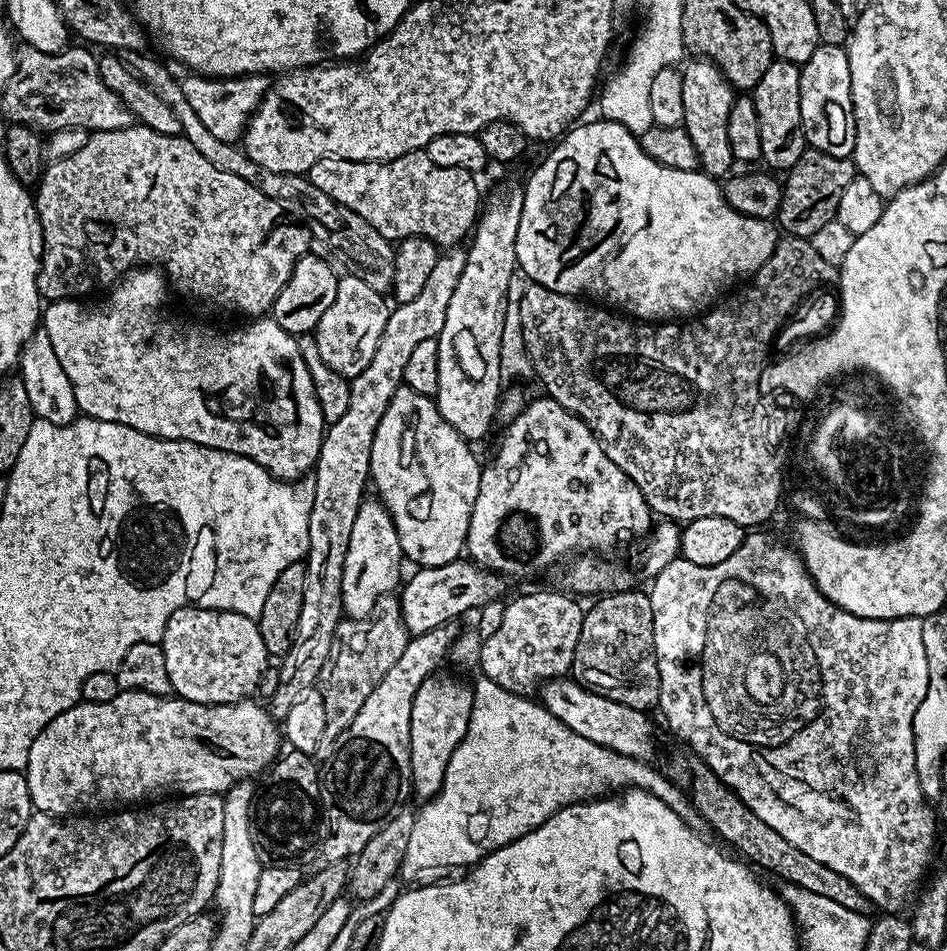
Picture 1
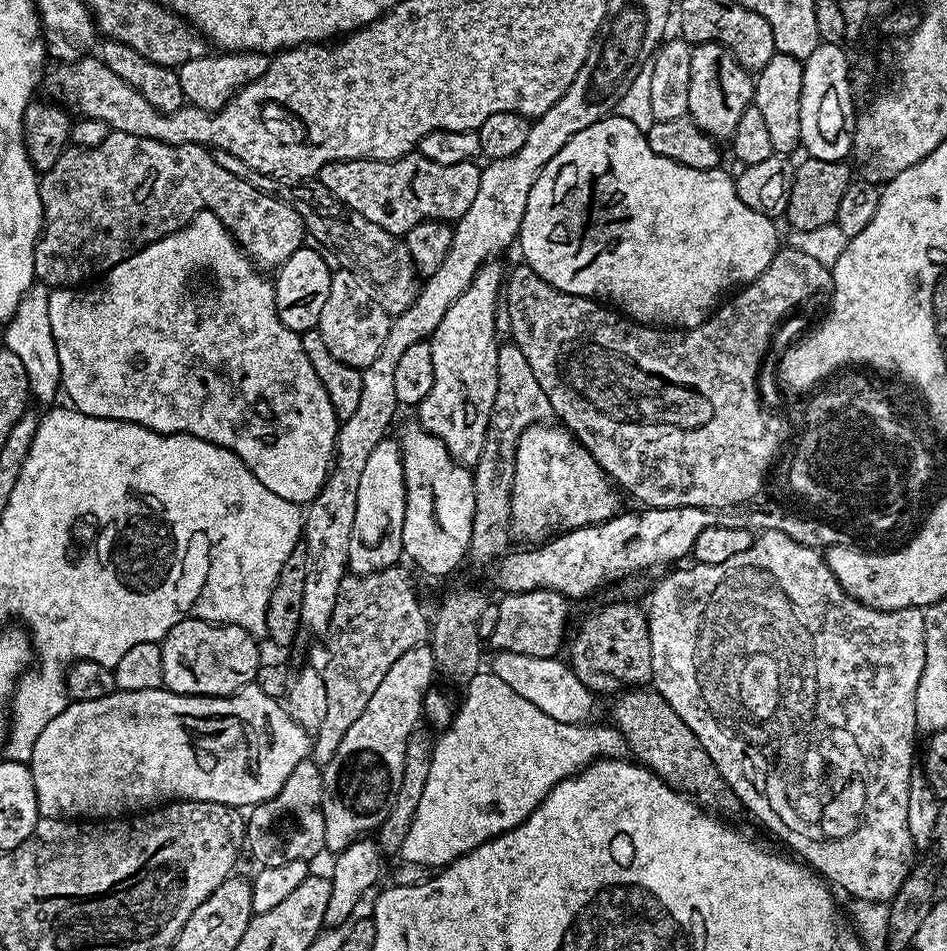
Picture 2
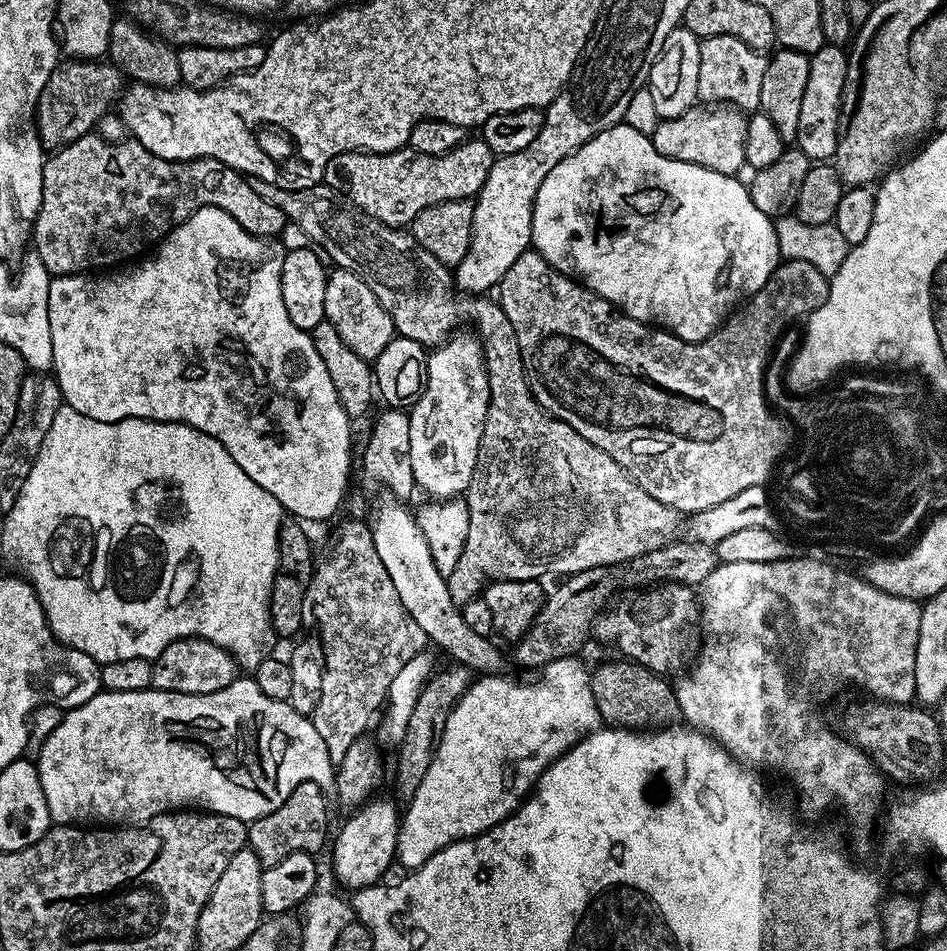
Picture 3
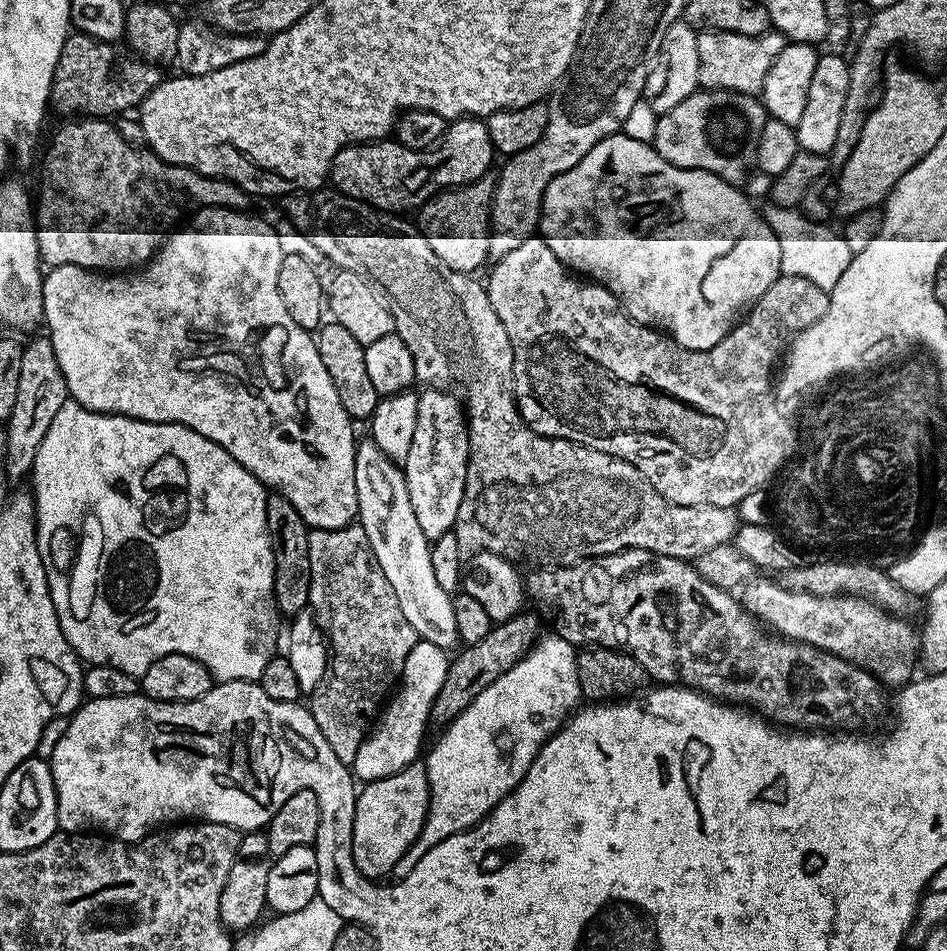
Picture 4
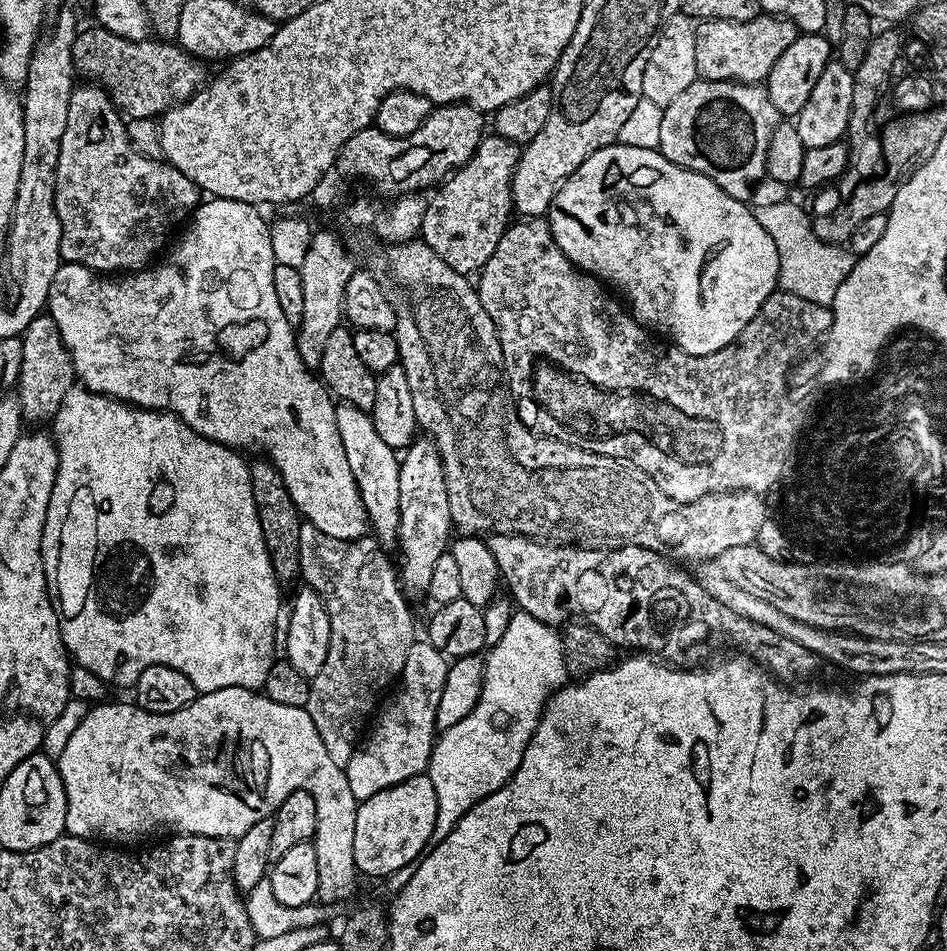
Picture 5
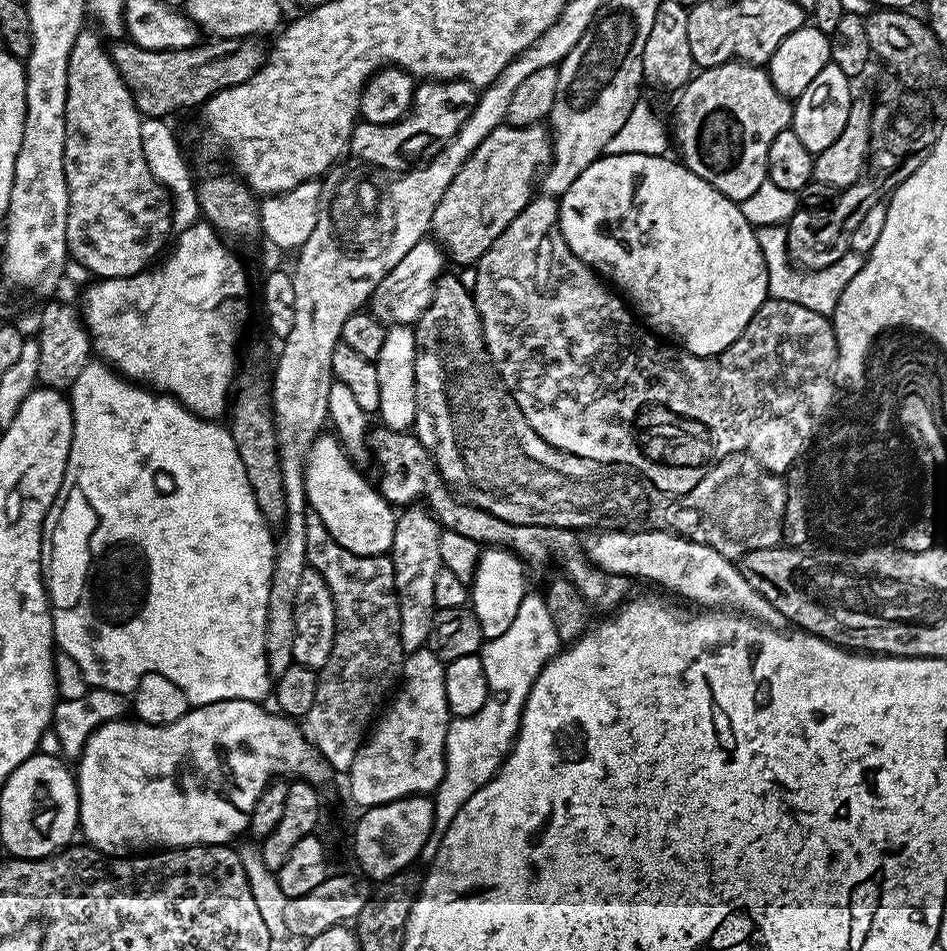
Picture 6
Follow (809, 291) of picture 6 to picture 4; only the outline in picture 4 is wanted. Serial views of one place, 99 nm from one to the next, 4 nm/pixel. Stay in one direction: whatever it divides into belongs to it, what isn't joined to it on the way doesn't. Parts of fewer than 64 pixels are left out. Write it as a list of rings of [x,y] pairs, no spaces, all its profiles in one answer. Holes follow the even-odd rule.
[[[772,204],[768,209],[763,209],[762,215],[770,226],[770,230],[778,238],[778,246],[782,250],[781,273],[794,278],[806,278],[806,282],[814,282],[814,286],[818,286],[823,292],[831,293],[832,288],[838,286],[838,278],[846,274],[846,266],[850,266],[854,255],[850,246],[846,246],[843,235],[837,229],[835,232],[834,229],[827,228],[829,226],[827,223],[809,220],[803,211],[796,208],[783,208]]]

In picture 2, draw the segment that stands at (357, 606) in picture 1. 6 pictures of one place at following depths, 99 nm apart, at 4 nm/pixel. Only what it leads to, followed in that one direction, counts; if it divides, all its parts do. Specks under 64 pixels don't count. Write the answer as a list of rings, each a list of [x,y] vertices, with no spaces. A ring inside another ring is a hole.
[[[385,438],[374,446],[358,485],[358,506],[354,510],[354,530],[350,534],[349,569],[357,576],[380,572],[399,565],[404,556],[402,522],[406,518],[406,486],[400,442]]]

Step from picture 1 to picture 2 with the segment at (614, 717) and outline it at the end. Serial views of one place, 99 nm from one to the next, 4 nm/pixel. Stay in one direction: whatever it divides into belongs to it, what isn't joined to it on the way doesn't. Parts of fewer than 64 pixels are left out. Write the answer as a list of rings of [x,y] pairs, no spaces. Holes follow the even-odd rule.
[[[493,651],[492,664],[490,670],[510,690],[522,694],[526,702],[534,702],[542,714],[550,714],[554,722],[563,724],[586,724],[593,719],[596,712],[597,697],[594,693],[583,685],[582,682],[573,674],[572,669],[567,663],[556,656],[546,658],[534,658],[530,654],[514,654],[513,652]]]

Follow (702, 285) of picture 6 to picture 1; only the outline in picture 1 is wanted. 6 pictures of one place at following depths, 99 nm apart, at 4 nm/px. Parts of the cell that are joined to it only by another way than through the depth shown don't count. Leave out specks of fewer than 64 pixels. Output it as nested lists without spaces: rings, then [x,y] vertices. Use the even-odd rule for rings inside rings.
[[[603,118],[595,119],[589,124],[577,123],[559,137],[555,145],[557,148],[533,170],[528,185],[523,185],[524,205],[522,222],[518,222],[516,262],[519,271],[531,283],[540,284],[546,290],[554,290],[558,294],[591,298],[609,309],[619,310],[640,322],[672,322],[677,318],[695,317],[713,307],[729,289],[739,285],[745,278],[751,277],[752,273],[762,266],[762,262],[770,258],[778,239],[778,232],[775,227],[771,228],[773,225],[769,221],[738,214],[738,210],[734,210],[726,202],[723,187],[713,177],[699,170],[694,172],[670,170],[670,166],[662,166],[654,162],[654,158],[647,156],[642,150],[638,137],[630,130],[626,130],[626,126]]]

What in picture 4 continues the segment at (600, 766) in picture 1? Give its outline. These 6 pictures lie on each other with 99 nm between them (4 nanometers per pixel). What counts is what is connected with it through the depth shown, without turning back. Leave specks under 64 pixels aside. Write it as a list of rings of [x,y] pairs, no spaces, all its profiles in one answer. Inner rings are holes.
[[[541,635],[527,656],[523,656],[514,666],[510,666],[510,670],[506,670],[502,678],[490,682],[490,686],[486,686],[482,694],[475,696],[470,706],[466,706],[466,710],[462,710],[462,714],[458,714],[455,720],[441,731],[444,733],[441,734],[440,741],[426,757],[430,786],[428,817],[416,841],[392,867],[391,875],[396,880],[404,880],[410,874],[410,870],[414,870],[418,862],[422,862],[422,854],[434,850],[438,842],[473,828],[490,810],[494,810],[494,806],[498,806],[498,802],[502,802],[502,798],[506,798],[506,794],[514,791],[518,782],[522,782],[538,750],[563,726],[573,709],[581,703],[576,665],[577,651],[577,645],[566,642],[561,636]]]

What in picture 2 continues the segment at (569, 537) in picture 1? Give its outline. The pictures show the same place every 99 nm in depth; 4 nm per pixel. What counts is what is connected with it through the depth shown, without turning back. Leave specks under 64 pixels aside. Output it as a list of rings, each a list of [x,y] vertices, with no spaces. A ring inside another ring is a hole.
[[[552,422],[532,424],[521,434],[516,447],[510,528],[515,535],[517,532],[522,539],[532,540],[528,542],[544,542],[570,528],[605,524],[622,508],[620,505],[621,493],[608,473],[602,470],[600,463],[587,452],[584,445],[567,428],[553,424]]]

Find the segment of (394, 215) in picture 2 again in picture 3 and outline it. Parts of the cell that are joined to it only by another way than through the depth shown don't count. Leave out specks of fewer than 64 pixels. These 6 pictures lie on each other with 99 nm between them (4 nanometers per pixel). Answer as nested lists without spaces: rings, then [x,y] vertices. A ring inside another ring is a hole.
[[[483,138],[465,139],[455,150],[444,156],[427,156],[421,152],[401,150],[398,152],[343,152],[330,158],[325,168],[323,183],[339,192],[348,203],[362,209],[370,218],[378,218],[378,222],[388,224],[391,228],[411,225],[412,220],[426,206],[434,206],[447,200],[468,200],[475,197],[492,169],[494,157],[490,146],[486,146]]]

